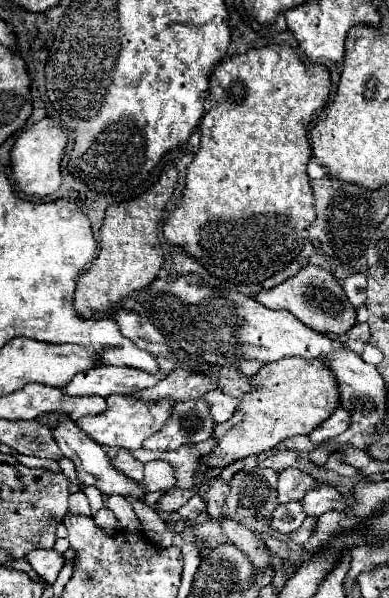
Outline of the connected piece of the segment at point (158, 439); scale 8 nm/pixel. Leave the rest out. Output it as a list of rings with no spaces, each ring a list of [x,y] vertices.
[[[203,399],[195,401],[183,401],[173,407],[171,417],[167,423],[157,431],[153,437],[149,437],[143,447],[145,449],[159,449],[159,451],[171,451],[185,443],[201,443],[207,441],[213,433],[215,421],[209,415],[209,405]]]

